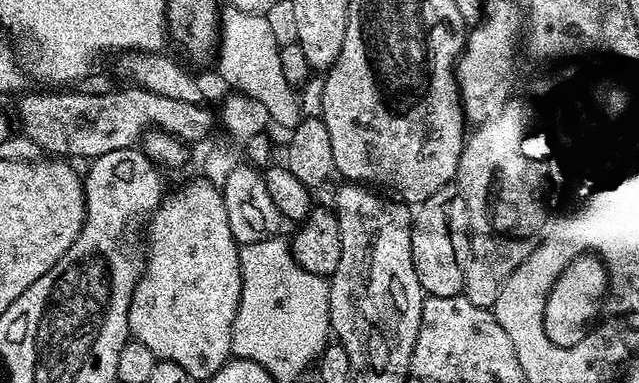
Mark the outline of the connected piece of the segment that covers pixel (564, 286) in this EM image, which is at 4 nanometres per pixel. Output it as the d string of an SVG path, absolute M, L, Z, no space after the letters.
M594 255L574 258L558 275L554 287L544 299L544 338L548 344L569 349L579 343L597 320L601 304L608 292L607 270Z

